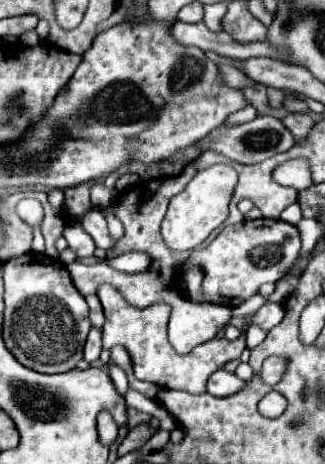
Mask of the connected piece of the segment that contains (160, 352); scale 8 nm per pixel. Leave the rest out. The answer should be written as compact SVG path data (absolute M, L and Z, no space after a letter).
M102 283L98 287L96 295L102 301L104 315L106 315L106 323L102 327L104 349L112 349L114 345L124 345L130 351L130 357L134 361L136 377L142 381L152 381L162 389L182 389L188 393L204 393L208 377L214 371L218 371L220 367L224 367L224 363L228 363L230 359L238 359L246 347L244 335L236 341L214 337L214 339L194 347L188 355L178 355L178 353L174 353L174 347L168 343L168 335L166 335L166 323L168 323L168 315L171 313L168 305L158 303L158 305L150 305L146 309L132 307L122 297L122 293L118 293L118 289L108 283Z

